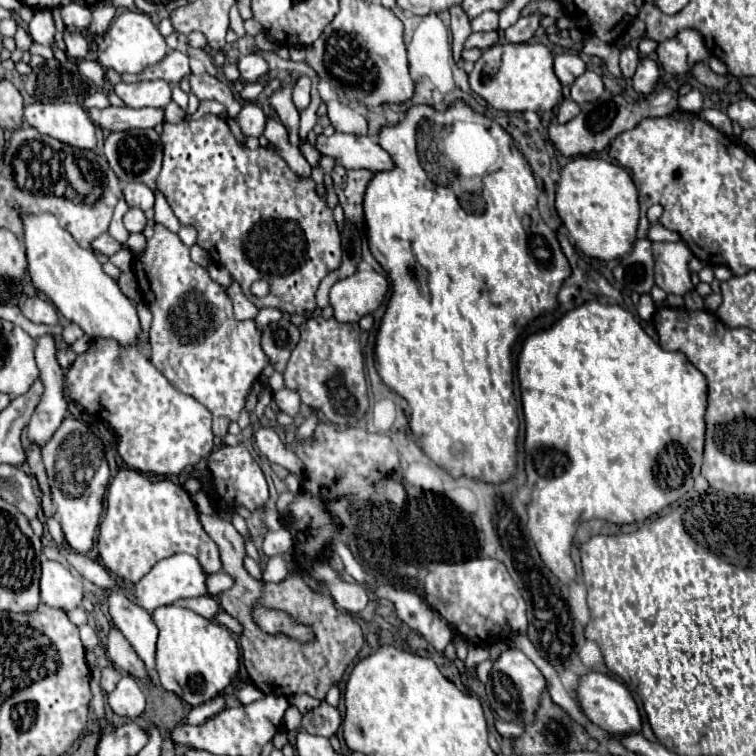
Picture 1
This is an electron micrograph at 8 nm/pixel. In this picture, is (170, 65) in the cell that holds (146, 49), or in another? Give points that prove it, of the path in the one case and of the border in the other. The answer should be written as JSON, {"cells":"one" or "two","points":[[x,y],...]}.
{"cells":"two","points":[[122,75],[124,73],[140,74],[145,68],[163,60],[169,50]]}

